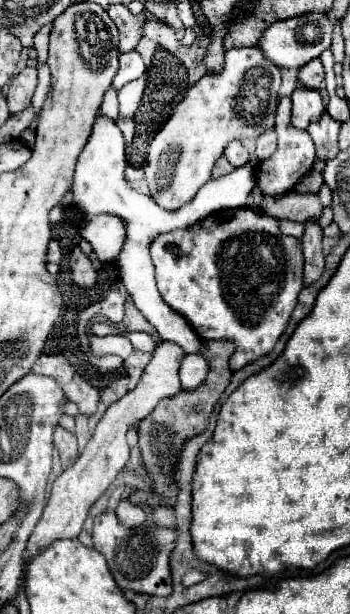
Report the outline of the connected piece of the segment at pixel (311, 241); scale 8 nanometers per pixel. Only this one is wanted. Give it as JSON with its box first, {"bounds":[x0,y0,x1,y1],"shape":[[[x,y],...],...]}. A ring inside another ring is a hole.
{"bounds":[302,222,324,286],"shape":[[[306,222],[304,224],[304,238],[302,238],[302,248],[304,248],[304,284],[312,286],[314,282],[320,280],[324,272],[324,254],[322,254],[322,228],[318,222]]]}

